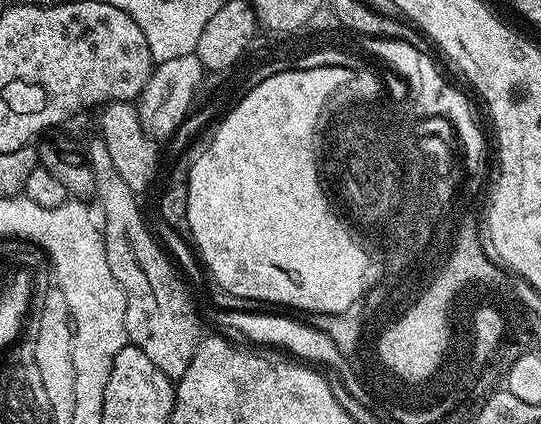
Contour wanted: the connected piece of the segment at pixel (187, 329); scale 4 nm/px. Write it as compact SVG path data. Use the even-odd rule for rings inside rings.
M94 140L87 146L87 157L91 172L95 172L95 202L101 205L101 210L105 213L103 237L107 264L111 268L111 276L115 276L125 293L125 327L129 342L139 348L139 352L146 354L151 359L151 364L159 368L159 372L163 372L168 378L179 379L187 372L191 356L195 356L197 345L203 337L201 322L193 307L193 298L189 295L184 280L177 275L176 268L172 266L174 263L163 249L162 243L153 239L153 234L141 215L138 195L127 188L127 180L119 176L105 143Z

